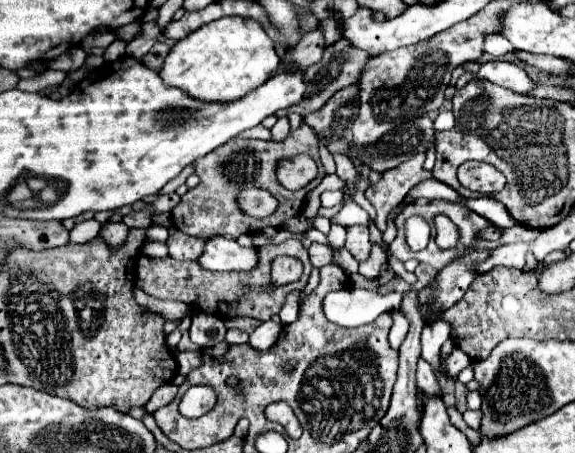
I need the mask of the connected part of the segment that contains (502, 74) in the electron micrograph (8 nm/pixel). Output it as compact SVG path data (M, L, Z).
M486 61L486 63L480 63L480 69L476 73L462 73L462 77L456 83L456 89L464 87L474 77L496 83L514 93L526 93L528 89L534 87L534 81L526 75L522 67L514 63L504 63L504 61Z

